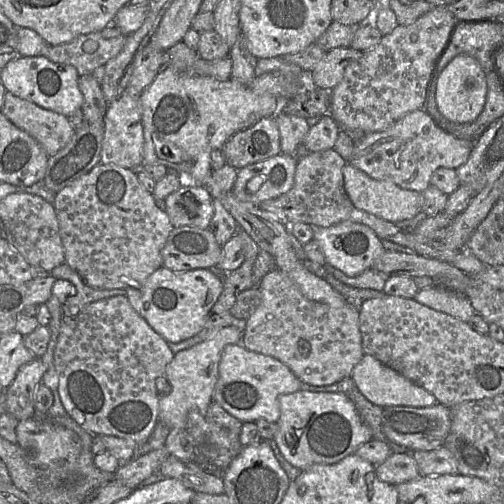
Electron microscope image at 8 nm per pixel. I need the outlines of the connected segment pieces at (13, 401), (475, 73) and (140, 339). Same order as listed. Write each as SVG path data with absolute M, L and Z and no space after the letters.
M34 358L16 374L12 384L5 390L5 411L18 421L34 417L34 394L42 383L45 366L41 358Z
M460 54L440 72L436 84L436 104L439 112L449 121L467 124L481 114L487 95L486 75L473 57Z
M126 295L92 302L77 316L61 320L54 365L62 405L94 437L116 436L143 444L158 422L159 381L173 357L168 342L133 309Z

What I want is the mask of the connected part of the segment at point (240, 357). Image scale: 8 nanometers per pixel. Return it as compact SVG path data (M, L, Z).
M241 343L232 344L227 345L222 352L213 401L243 423L259 419L277 423L280 417L279 397L299 391L301 384L294 373L278 359L250 351Z

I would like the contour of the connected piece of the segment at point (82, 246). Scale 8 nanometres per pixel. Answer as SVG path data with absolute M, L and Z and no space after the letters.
M98 164L56 194L54 209L59 223L65 263L84 278L89 286L99 289L138 288L162 267L161 252L174 229L169 216L155 203L133 169Z

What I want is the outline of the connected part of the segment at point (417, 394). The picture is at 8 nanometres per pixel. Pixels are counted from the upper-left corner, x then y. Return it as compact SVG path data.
M368 354L362 356L350 377L370 402L383 408L427 407L437 403L432 393Z

